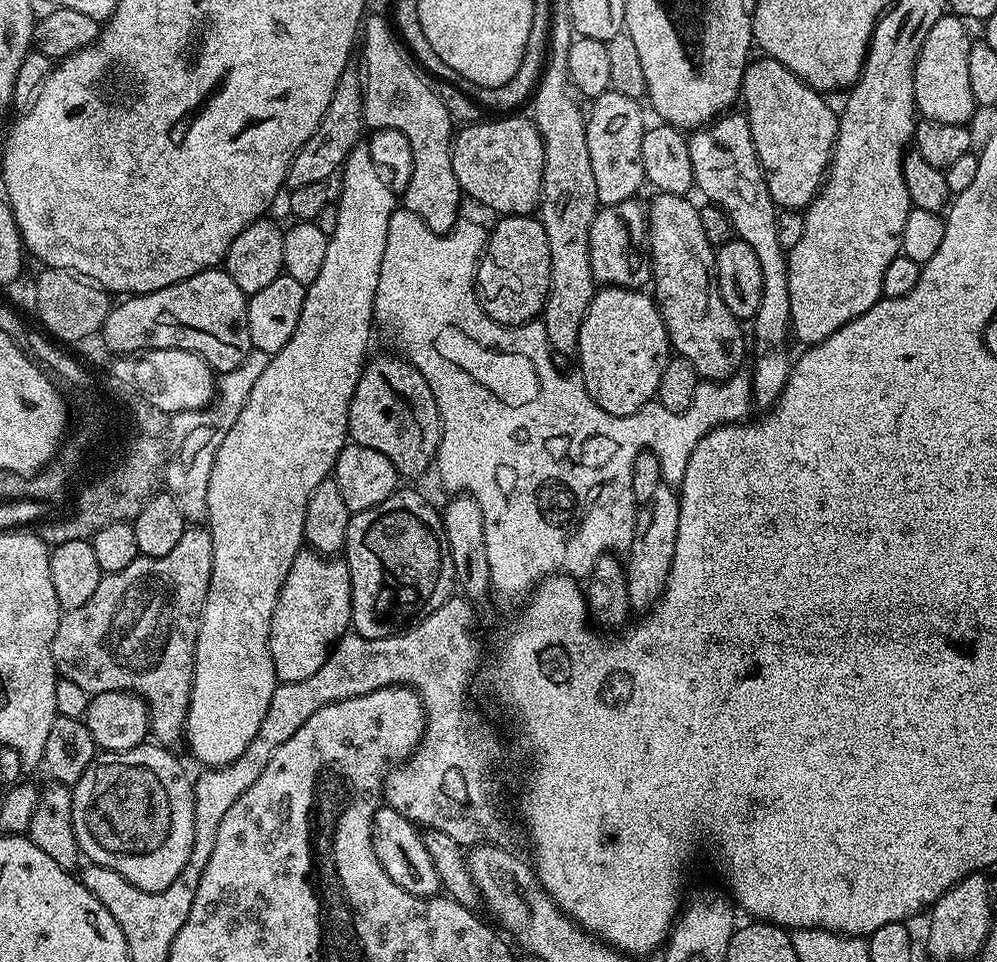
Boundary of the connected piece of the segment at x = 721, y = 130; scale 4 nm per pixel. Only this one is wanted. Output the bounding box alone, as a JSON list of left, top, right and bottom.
[688,114,794,410]

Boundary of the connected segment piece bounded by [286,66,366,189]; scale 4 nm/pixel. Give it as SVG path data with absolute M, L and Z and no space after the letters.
M349 66L342 70L342 78L338 78L338 86L334 86L334 98L330 98L330 106L326 106L326 114L322 114L322 122L306 138L306 142L298 150L298 154L290 162L288 179L289 189L311 184L323 184L331 181L343 169L349 154L361 143L360 131L365 131L364 123L364 82L359 71Z

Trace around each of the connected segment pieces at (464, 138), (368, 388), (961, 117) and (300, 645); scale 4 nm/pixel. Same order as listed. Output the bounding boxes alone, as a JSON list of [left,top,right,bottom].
[[452,114,544,216],[348,355,440,477],[914,14,978,125],[268,550,352,684]]

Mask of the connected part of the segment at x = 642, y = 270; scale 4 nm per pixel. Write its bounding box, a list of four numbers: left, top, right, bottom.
[590,202,652,290]

